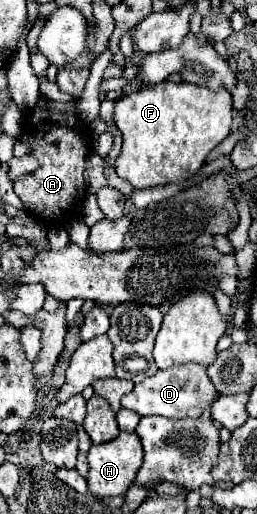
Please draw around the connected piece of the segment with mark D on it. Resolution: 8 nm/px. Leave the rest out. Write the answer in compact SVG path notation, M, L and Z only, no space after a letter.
M199 364L173 366L171 370L159 370L151 378L135 384L135 388L121 400L121 406L137 412L139 416L165 416L171 420L199 418L203 410L215 400L215 386L207 376L207 368Z

